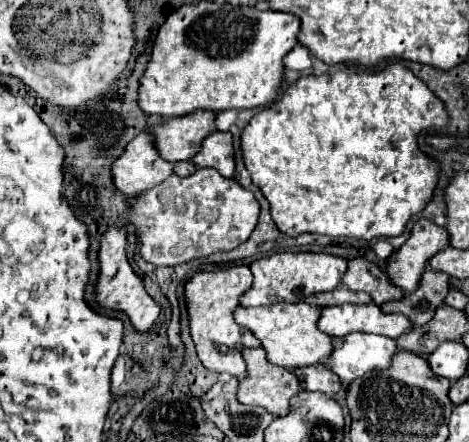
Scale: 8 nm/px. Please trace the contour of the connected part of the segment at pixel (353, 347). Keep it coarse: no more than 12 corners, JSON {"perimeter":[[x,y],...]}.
{"perimeter":[[353,332],[327,366],[347,384],[385,370],[393,338]]}

